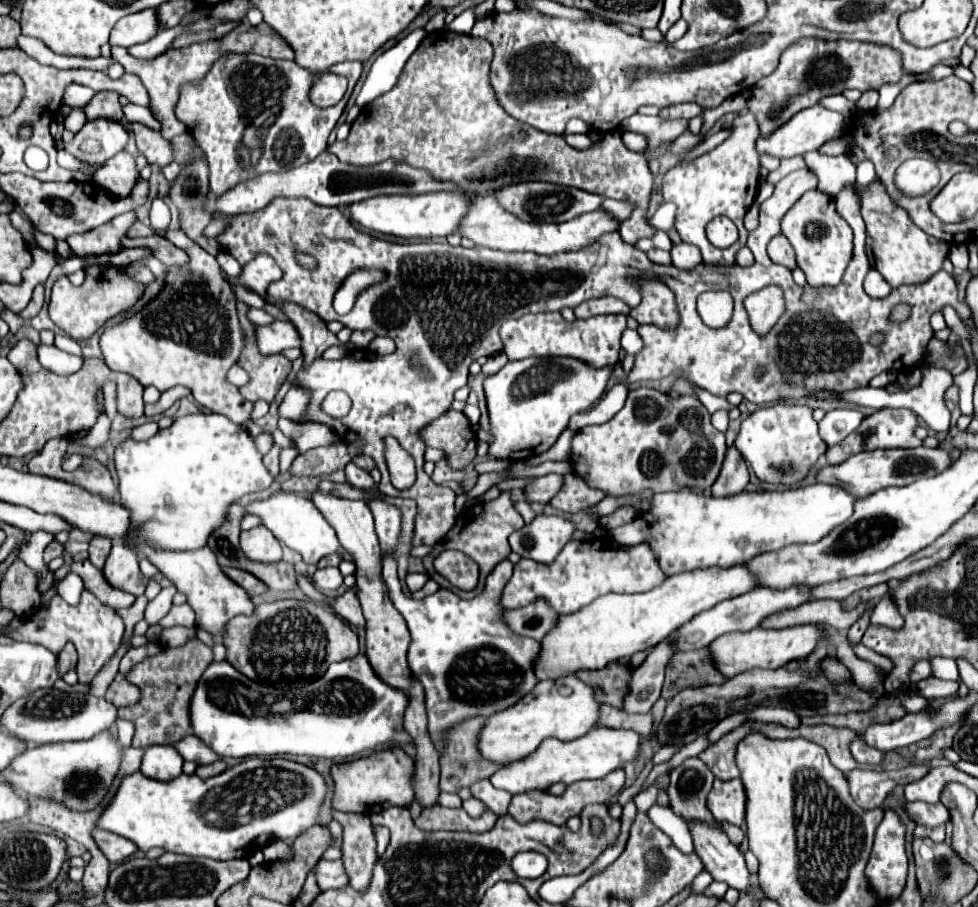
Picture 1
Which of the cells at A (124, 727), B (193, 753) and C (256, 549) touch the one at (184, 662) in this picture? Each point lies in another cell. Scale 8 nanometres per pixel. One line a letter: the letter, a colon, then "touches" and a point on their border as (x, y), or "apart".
A: touches (132, 726)
B: touches (182, 739)
C: apart

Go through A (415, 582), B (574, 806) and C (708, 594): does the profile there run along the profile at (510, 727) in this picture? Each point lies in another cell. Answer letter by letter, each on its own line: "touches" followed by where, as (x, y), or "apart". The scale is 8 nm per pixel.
A: apart
B: apart
C: touches (556, 678)

